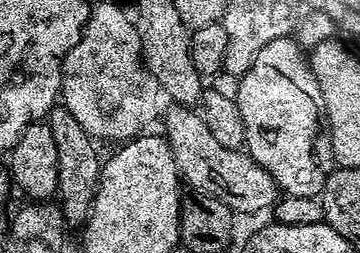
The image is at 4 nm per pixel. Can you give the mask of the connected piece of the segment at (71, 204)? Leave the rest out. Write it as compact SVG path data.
M64 103L54 104L53 108L48 110L47 124L51 127L51 136L55 139L55 151L59 154L56 196L59 198L61 214L65 217L66 226L84 226L101 178L103 161L100 156L97 158L98 146L94 138L90 137L87 131L83 131L83 127L79 127L75 115L67 111Z

